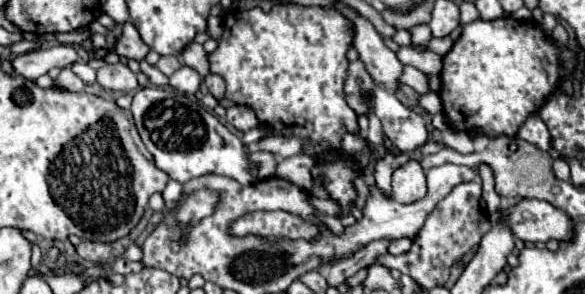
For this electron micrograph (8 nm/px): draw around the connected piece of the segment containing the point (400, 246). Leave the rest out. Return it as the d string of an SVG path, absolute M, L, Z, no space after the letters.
M404 237L404 239L396 239L396 241L390 243L388 253L392 253L392 255L402 255L402 253L408 253L410 247L412 247L412 241L408 241L408 237Z

